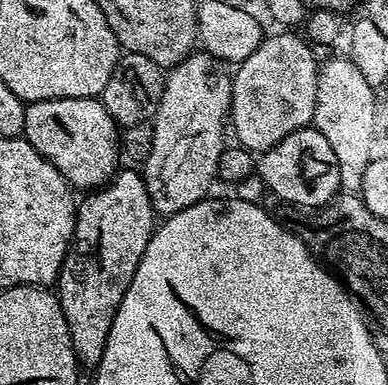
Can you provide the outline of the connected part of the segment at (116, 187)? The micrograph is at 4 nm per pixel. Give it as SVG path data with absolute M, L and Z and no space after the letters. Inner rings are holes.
M118 168L106 184L86 192L82 196L85 198L80 198L73 242L69 244L65 262L61 265L61 274L55 282L55 292L61 300L63 315L71 331L73 350L82 366L95 367L103 359L103 347L107 347L107 335L111 331L115 311L119 311L119 303L123 303L123 295L127 295L131 279L135 279L139 259L143 259L143 251L147 251L147 243L153 238L155 214L147 195L145 178L136 168L127 168Z

